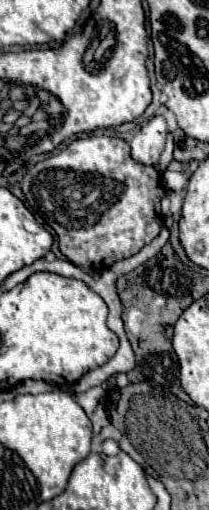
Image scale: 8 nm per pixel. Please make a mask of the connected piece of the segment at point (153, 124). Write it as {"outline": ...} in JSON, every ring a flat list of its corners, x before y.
{"outline":[[163,116,151,118,129,142,131,144,131,156,143,164,157,164,159,156,165,148,167,138,167,122]]}

